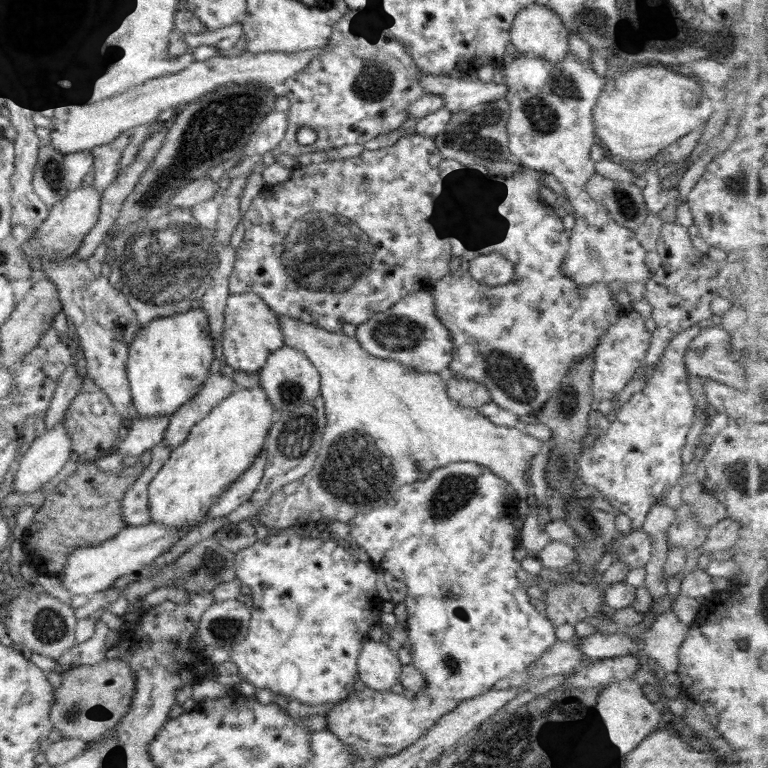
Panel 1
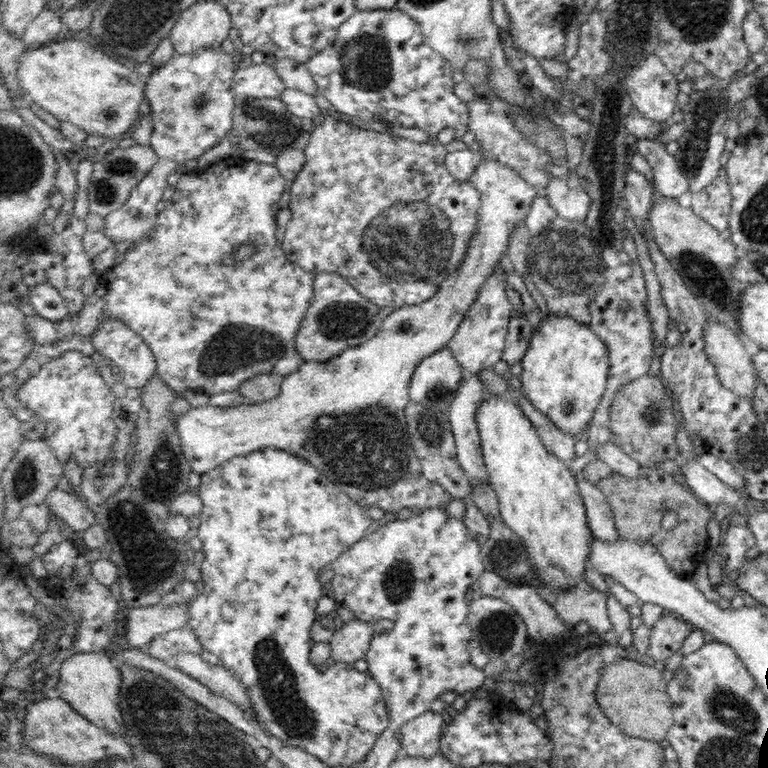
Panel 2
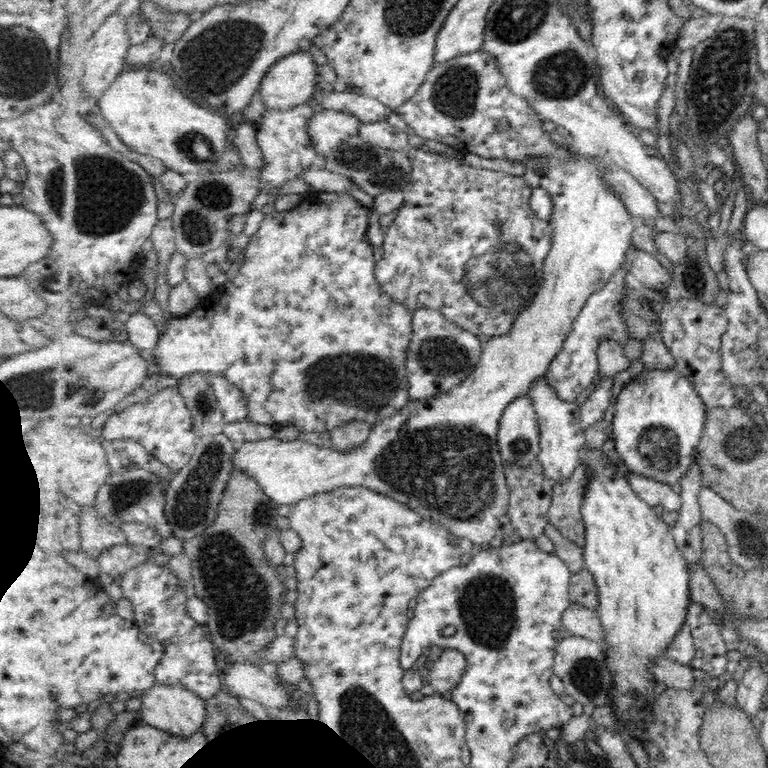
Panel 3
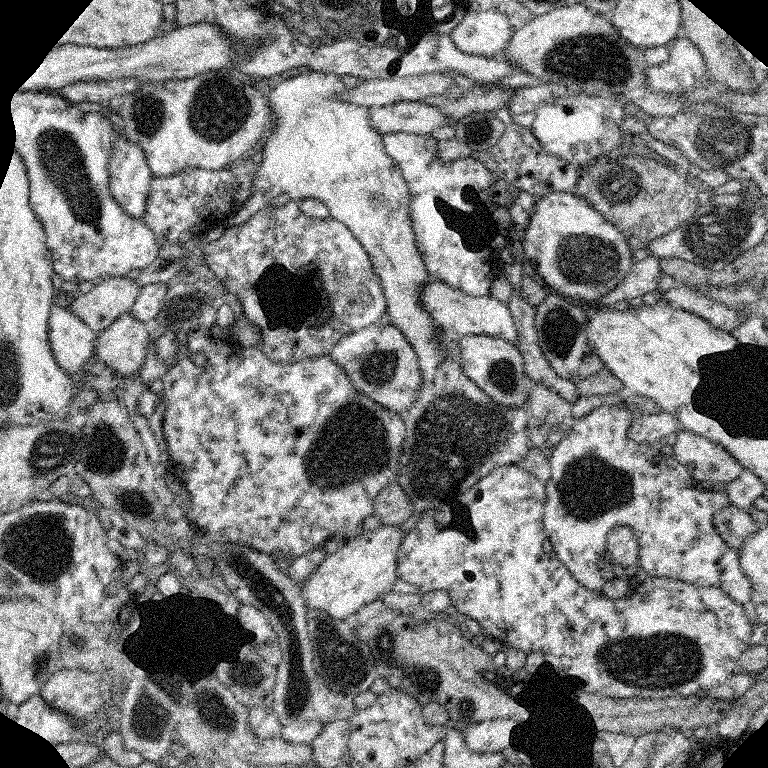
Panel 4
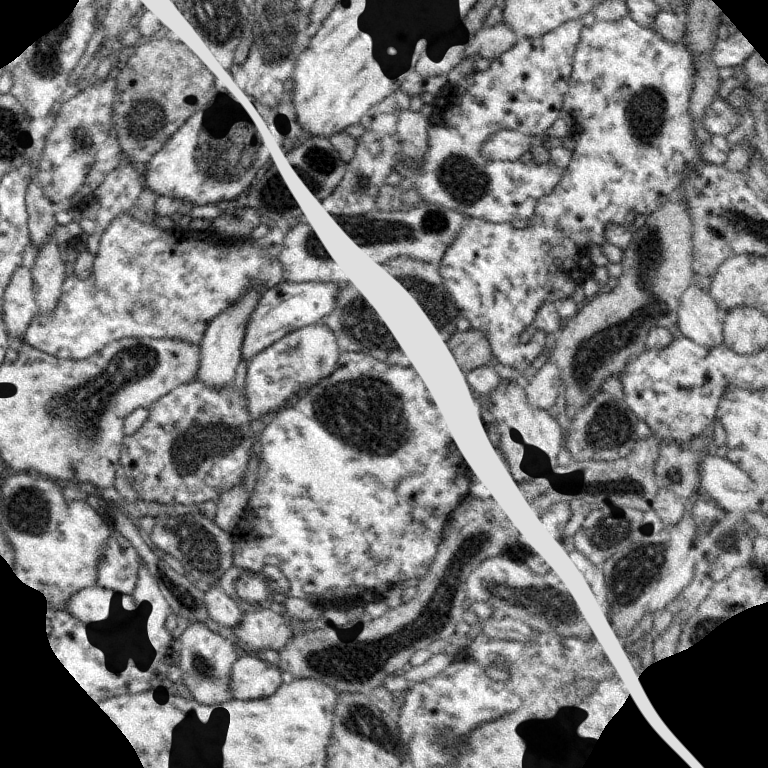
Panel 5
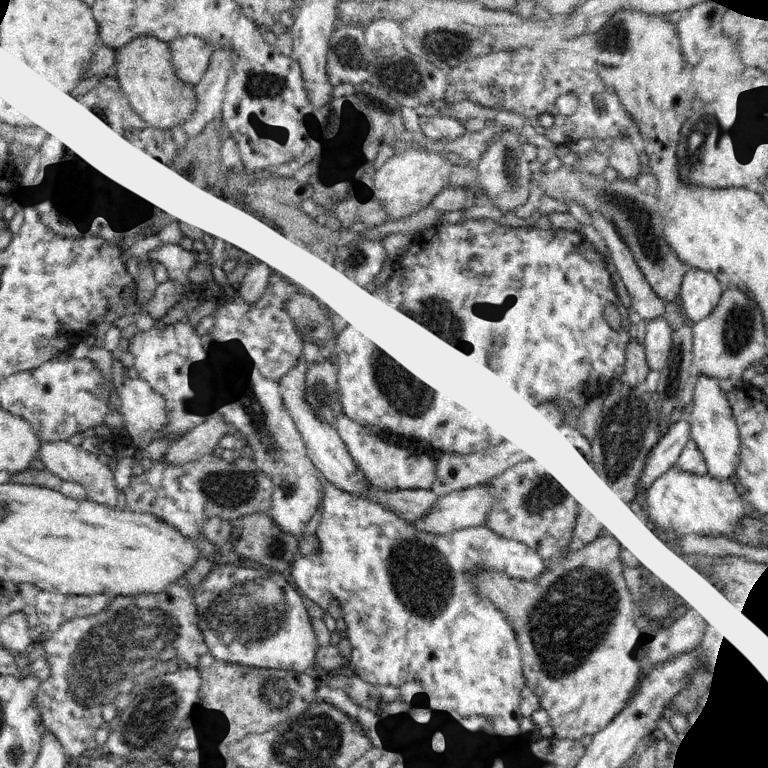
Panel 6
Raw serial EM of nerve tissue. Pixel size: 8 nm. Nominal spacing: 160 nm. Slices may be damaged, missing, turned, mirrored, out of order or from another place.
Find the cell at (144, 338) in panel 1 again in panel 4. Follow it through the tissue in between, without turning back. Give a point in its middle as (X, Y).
(579, 252)

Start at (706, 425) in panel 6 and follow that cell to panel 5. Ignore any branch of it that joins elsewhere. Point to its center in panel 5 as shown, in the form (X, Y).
(102, 608)

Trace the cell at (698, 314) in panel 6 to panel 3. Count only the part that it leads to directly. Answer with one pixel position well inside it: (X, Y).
(293, 80)

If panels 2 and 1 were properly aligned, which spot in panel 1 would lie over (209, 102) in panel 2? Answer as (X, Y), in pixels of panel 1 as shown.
(528, 122)

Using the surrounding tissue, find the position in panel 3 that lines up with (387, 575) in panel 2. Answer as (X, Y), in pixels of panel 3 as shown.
(471, 611)

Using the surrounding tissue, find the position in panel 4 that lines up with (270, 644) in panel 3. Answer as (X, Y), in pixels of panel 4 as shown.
(495, 686)

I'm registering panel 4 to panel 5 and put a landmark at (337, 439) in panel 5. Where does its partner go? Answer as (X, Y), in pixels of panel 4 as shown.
(329, 414)

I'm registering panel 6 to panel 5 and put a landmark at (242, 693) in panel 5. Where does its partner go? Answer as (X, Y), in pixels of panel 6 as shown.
(728, 301)

